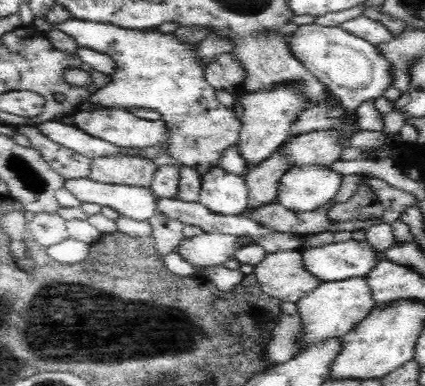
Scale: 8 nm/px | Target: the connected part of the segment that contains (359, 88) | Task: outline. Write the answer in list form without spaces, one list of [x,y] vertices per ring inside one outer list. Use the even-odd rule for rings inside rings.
[[[315,23],[299,25],[286,38],[291,54],[311,71],[325,86],[343,99],[342,120],[356,123],[359,106],[366,100],[377,99],[388,88],[388,66],[373,44],[347,34],[339,26],[325,27]]]

